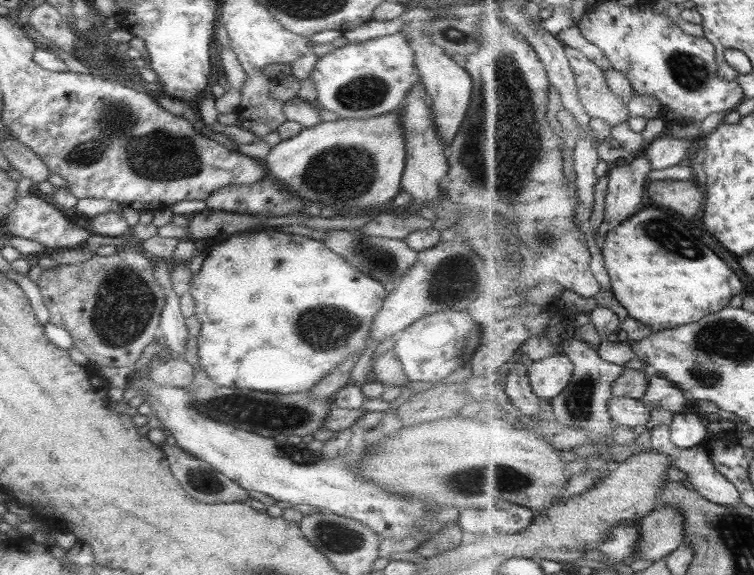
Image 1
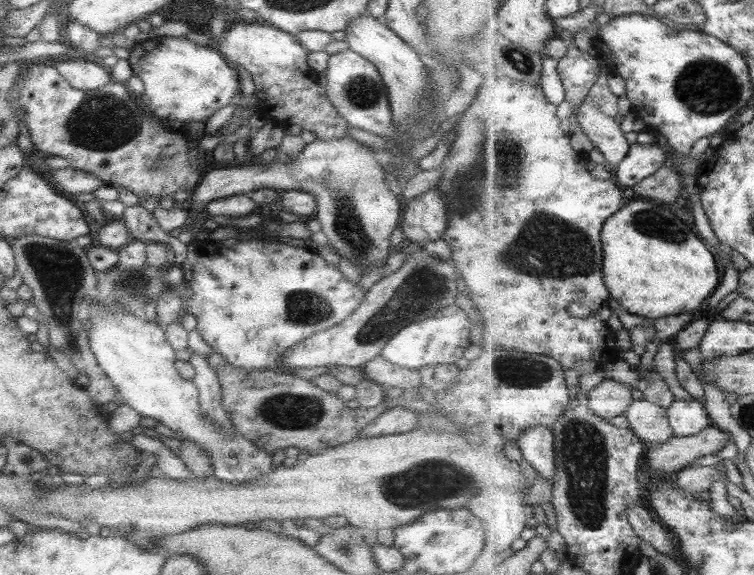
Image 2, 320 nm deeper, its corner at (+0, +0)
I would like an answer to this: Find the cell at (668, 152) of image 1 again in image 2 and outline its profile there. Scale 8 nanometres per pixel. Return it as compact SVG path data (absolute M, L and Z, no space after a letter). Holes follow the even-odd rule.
M655 142L651 144L632 144L626 160L612 171L613 180L622 188L634 188L645 178L663 168L667 156Z

